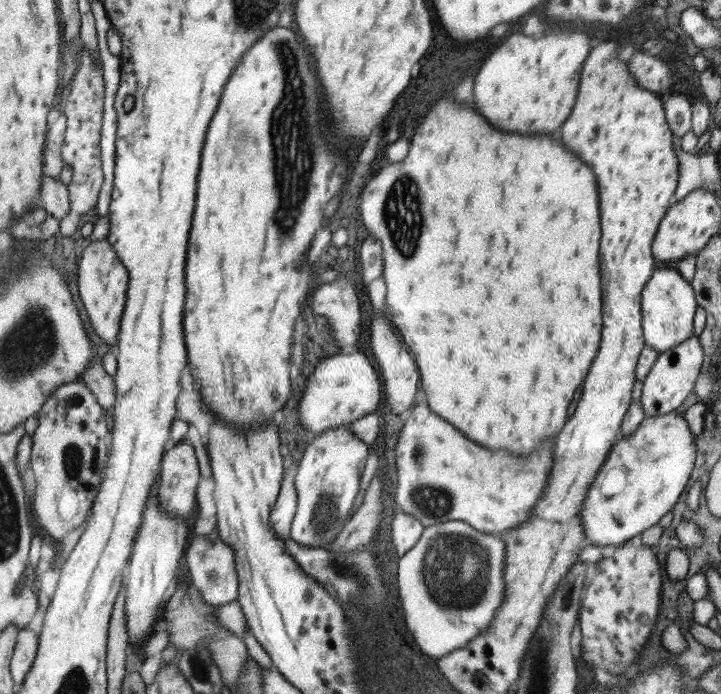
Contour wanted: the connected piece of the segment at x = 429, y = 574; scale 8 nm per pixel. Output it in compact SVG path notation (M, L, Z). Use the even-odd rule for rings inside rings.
M459 521L424 527L417 543L397 561L397 596L407 630L423 654L439 658L465 646L490 627L496 608L504 599L504 544L496 534L479 533Z

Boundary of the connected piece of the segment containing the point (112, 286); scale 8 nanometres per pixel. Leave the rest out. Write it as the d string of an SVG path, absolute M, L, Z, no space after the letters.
M105 240L86 241L79 246L81 258L77 264L77 294L85 308L87 320L93 332L114 349L120 325L121 313L125 305L127 271L117 258L113 247Z

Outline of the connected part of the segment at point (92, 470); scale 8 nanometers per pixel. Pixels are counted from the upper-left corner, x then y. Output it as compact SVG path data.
M73 381L58 386L39 407L36 413L37 426L30 435L32 442L30 448L30 461L28 470L31 470L35 493L30 501L33 514L37 517L37 525L41 527L49 537L60 540L65 534L75 530L89 517L91 504L106 467L108 457L109 416L95 400L94 394L84 384Z

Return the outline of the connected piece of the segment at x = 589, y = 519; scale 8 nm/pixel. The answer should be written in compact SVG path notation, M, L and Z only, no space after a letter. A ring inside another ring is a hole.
M675 411L657 416L644 416L639 426L631 434L628 434L628 436L618 435L616 442L612 444L608 455L604 458L598 474L595 475L594 481L588 486L585 499L583 499L583 505L581 505L581 511L579 511L579 524L581 524L581 528L583 528L583 540L585 544L590 542L599 547L607 545L621 546L636 534L641 535L644 530L651 528L653 525L657 525L663 516L670 513L673 507L677 507L676 502L680 499L682 492L684 492L685 486L687 486L689 474L691 474L693 470L693 462L695 462L695 444L693 443L693 439L694 436L691 435L687 427L687 422L683 419L683 414L675 413Z

